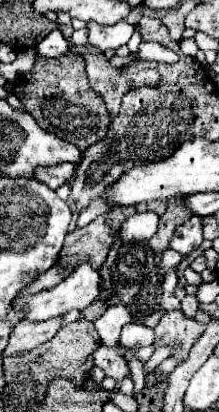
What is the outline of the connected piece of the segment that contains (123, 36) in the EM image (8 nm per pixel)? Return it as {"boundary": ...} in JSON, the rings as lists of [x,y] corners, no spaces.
{"boundary":[[[121,20],[113,26],[101,26],[101,24],[87,24],[89,30],[89,44],[99,50],[117,50],[119,46],[127,44],[133,36],[133,24]]]}

